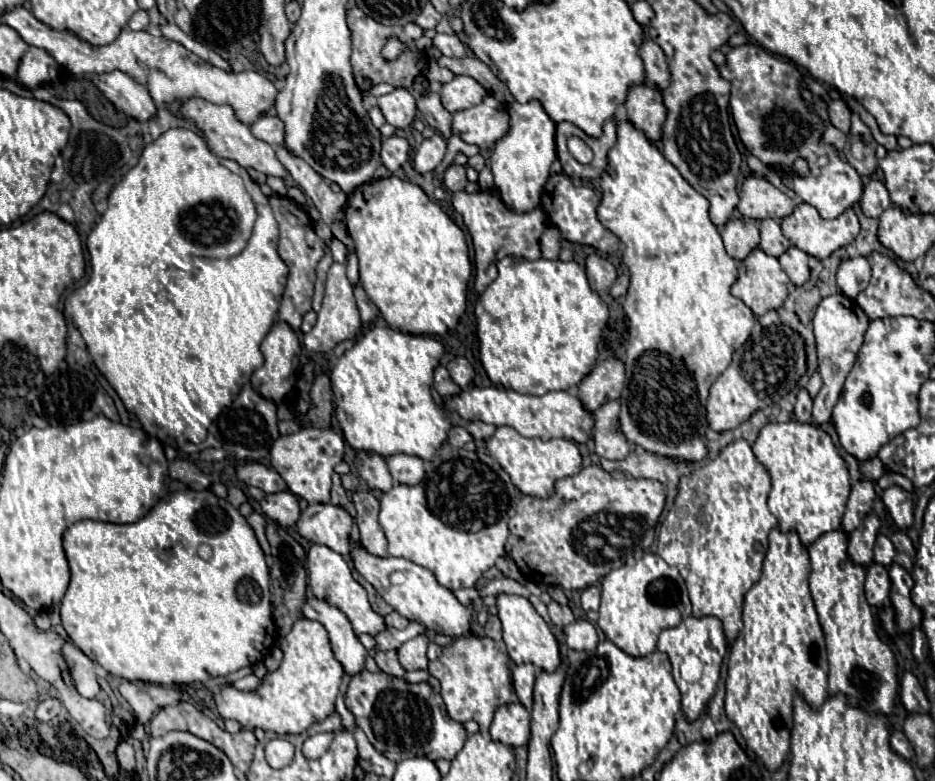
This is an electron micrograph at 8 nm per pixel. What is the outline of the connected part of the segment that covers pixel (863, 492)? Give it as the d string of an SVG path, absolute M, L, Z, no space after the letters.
M859 479L851 487L851 495L847 501L847 511L843 515L843 531L851 533L855 527L861 525L865 515L873 509L875 499L875 483L871 479Z

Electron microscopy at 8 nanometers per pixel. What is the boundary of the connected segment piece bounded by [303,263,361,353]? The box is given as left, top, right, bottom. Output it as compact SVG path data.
M333 263L329 273L327 273L327 283L325 283L325 295L323 295L323 305L317 317L315 327L305 335L303 345L307 351L315 351L315 353L329 353L335 349L335 345L339 341L351 339L355 337L357 329L361 327L361 319L359 319L359 311L355 305L355 297L353 297L353 287L351 281L345 275L347 267L341 263Z

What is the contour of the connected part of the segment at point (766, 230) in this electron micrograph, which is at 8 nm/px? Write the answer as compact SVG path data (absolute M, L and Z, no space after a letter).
M767 217L767 219L759 221L759 233L761 233L761 243L759 243L759 247L761 247L767 255L779 257L779 255L783 255L783 253L787 251L789 239L783 235L779 219Z

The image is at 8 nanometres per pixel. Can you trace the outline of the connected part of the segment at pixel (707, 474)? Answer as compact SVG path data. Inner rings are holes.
M737 439L723 447L719 455L709 461L707 465L691 471L689 479L679 479L677 497L673 509L667 513L665 521L661 523L657 553L671 565L675 565L681 577L687 583L689 599L693 603L693 615L715 615L721 619L725 637L735 641L739 631L743 629L741 609L743 597L749 587L761 577L761 565L767 551L767 535L769 529L777 525L777 519L771 515L767 507L767 495L771 491L771 477L769 471L755 459L751 445L745 439Z

